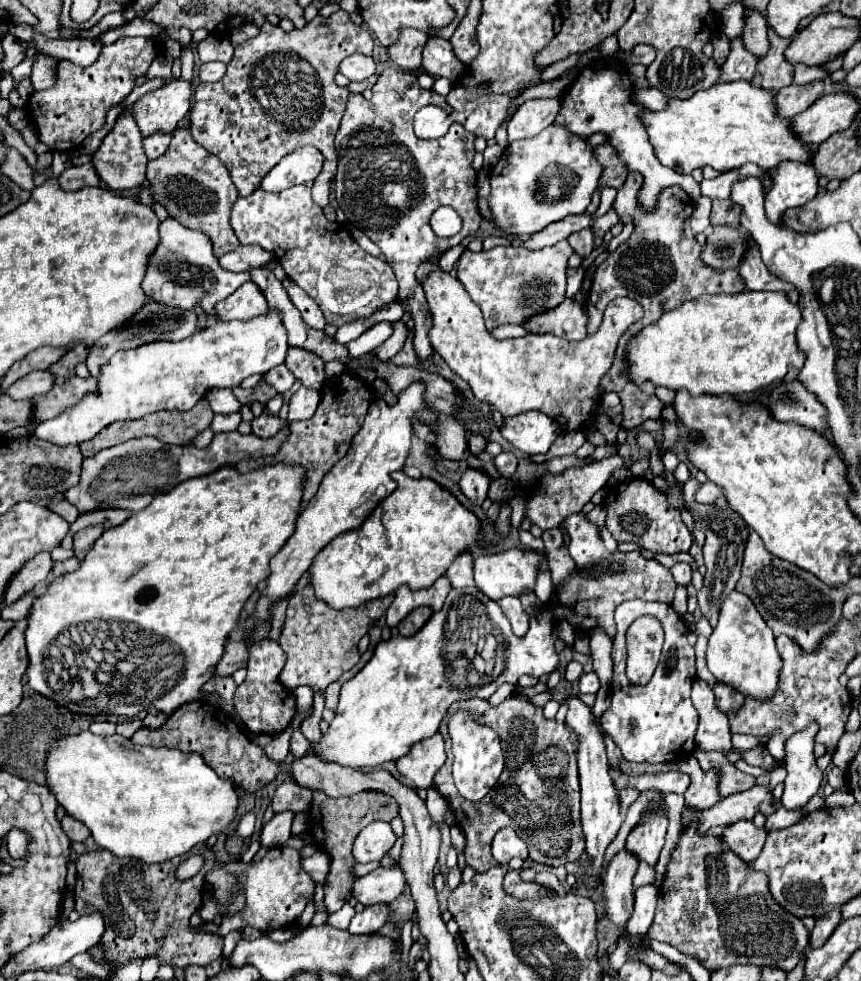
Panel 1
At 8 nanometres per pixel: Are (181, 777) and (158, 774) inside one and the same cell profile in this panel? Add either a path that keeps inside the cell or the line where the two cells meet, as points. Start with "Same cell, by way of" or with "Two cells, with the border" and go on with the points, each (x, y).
Same cell, by way of (169, 775)

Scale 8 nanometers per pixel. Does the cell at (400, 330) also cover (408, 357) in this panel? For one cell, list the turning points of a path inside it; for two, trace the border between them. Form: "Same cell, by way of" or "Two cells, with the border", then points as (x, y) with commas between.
Two cells, with the border (390, 361), (394, 356), (396, 356), (396, 354), (401, 353), (401, 351), (405, 348), (405, 345), (407, 345), (409, 341)

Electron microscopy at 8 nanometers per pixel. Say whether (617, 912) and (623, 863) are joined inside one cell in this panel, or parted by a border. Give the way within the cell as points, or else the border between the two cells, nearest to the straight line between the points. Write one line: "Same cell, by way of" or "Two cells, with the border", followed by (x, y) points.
Same cell, by way of (618, 888)

